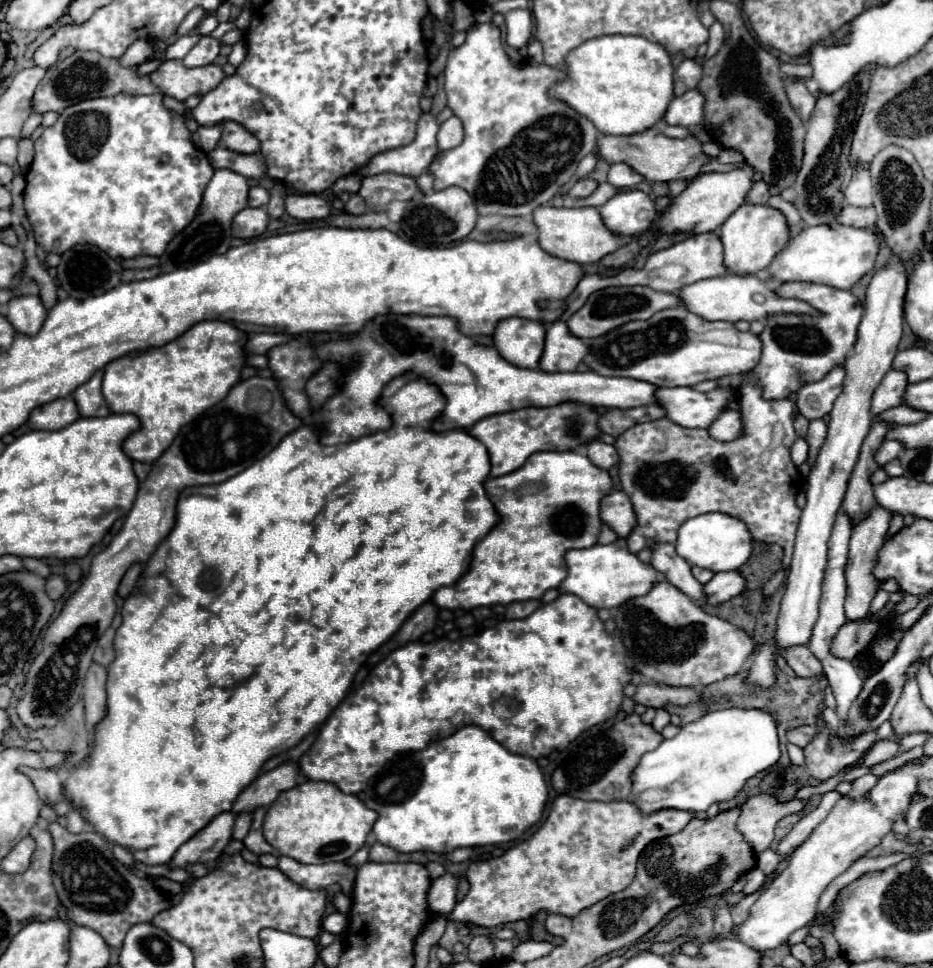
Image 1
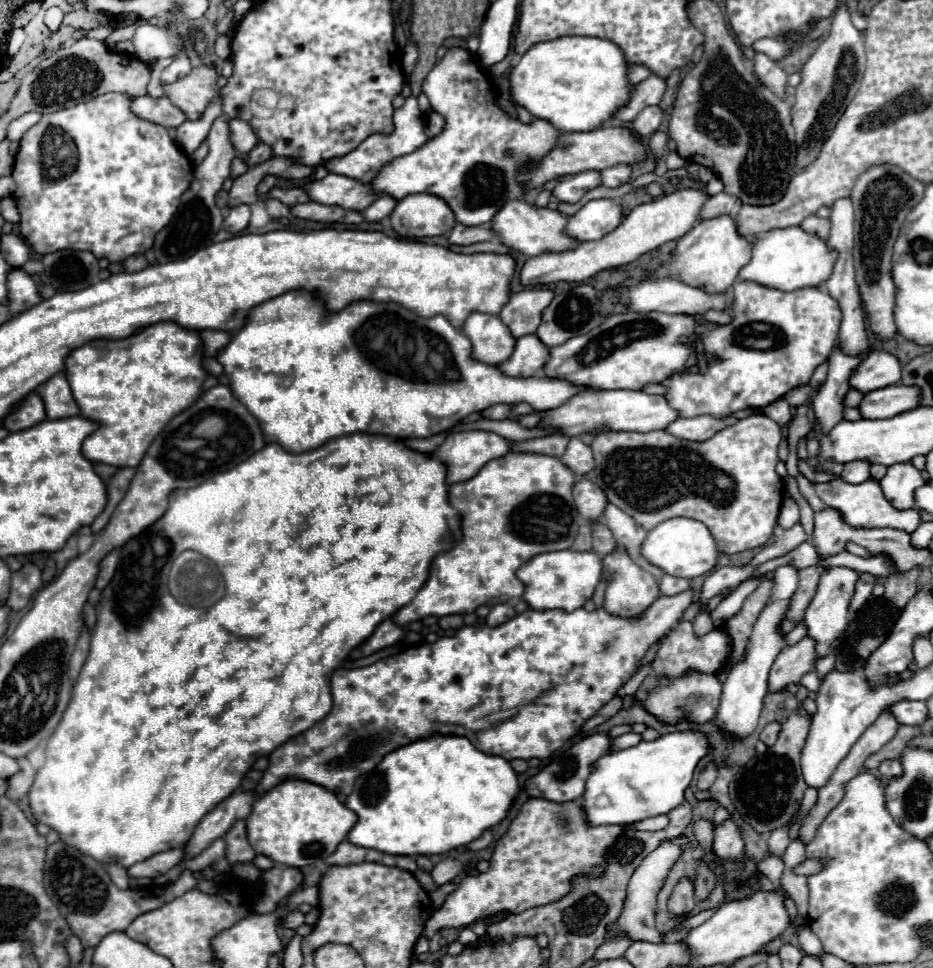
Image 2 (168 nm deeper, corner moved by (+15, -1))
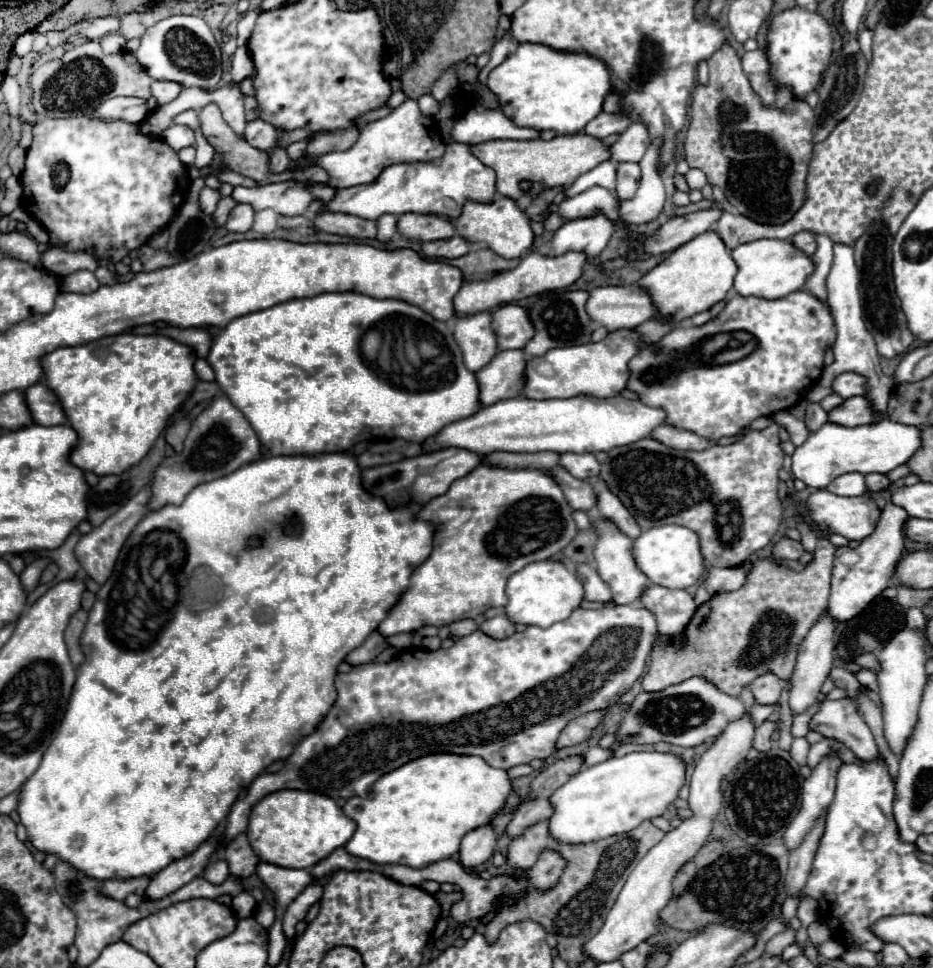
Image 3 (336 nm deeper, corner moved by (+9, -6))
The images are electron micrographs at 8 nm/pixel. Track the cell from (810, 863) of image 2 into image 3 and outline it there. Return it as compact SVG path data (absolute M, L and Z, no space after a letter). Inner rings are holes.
M790 896L784 900L784 906L782 906L782 916L786 920L786 924L790 922L790 918L796 916L796 908L798 908L798 902L800 902L802 896Z

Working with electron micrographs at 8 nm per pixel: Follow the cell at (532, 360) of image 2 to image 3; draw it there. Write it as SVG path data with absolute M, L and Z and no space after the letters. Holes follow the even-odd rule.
M522 350L498 352L488 366L476 372L482 406L520 396L522 386L526 384L522 370L526 370L526 354L522 354Z

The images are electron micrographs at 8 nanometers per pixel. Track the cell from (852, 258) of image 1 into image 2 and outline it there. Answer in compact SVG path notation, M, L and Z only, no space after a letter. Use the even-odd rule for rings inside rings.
M800 227L772 229L766 235L758 235L750 239L752 259L738 273L742 281L752 281L778 291L796 291L802 287L818 287L822 285L836 261L836 251L826 247L826 241L820 241L816 235L804 233Z

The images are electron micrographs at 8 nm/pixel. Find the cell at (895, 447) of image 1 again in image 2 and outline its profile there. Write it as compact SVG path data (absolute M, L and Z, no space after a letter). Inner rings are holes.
M852 461L848 465L844 465L844 471L840 473L840 479L852 485L864 483L866 479L870 479L870 465L868 461Z

